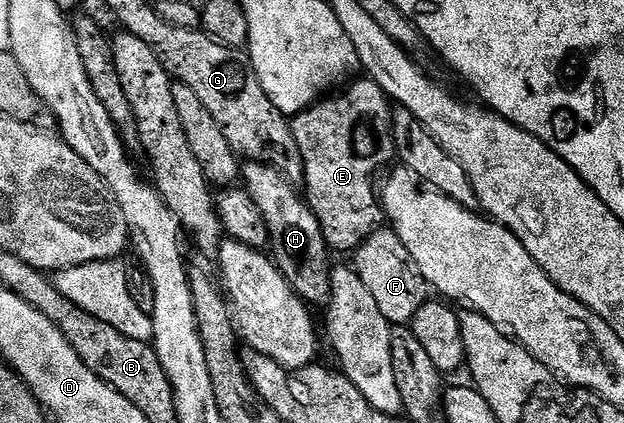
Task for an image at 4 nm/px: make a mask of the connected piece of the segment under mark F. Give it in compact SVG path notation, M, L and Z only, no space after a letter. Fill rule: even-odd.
M380 227L365 238L353 254L353 268L361 275L361 283L373 295L377 307L381 307L381 315L391 322L392 326L407 325L421 311L421 307L429 299L427 280L421 275L421 267L409 255L405 243L390 227Z

